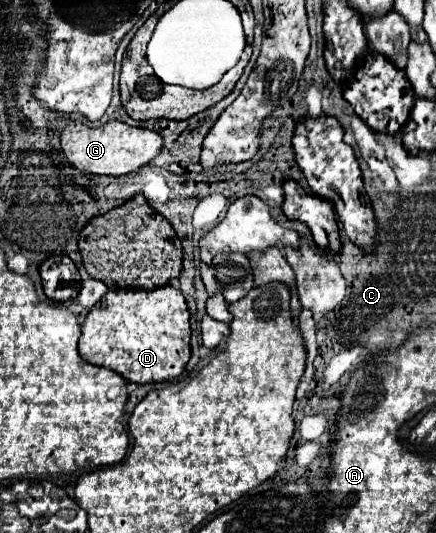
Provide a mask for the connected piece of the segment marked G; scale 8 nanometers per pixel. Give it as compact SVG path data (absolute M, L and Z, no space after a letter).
M110 120L98 128L90 128L82 122L68 122L60 134L60 148L70 166L78 168L84 174L124 176L146 166L162 150L162 136L154 130L132 128L118 120Z

